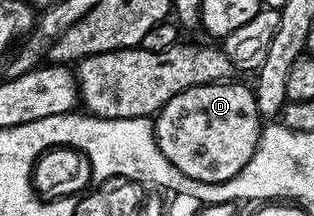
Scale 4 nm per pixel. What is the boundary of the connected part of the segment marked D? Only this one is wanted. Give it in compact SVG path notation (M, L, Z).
M236 80L190 86L177 92L159 113L154 115L153 129L157 148L185 176L201 180L212 188L233 180L253 156L259 143L261 119L250 85Z

